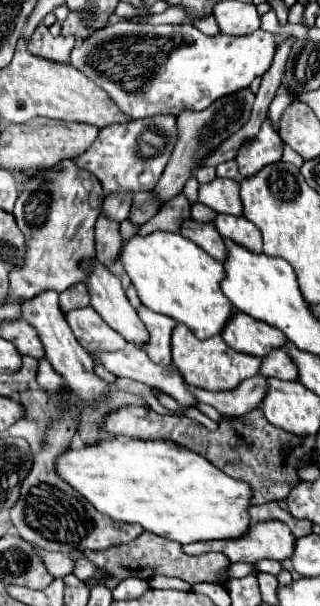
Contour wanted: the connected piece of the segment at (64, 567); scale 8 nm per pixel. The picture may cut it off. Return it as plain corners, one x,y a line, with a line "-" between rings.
34,547
34,549
36,549
36,553
40,553
40,557
44,557
44,565
48,569
48,573
52,573
54,577
64,577
64,575
72,573
74,561
68,555
46,551
46,549
38,549
38,547

